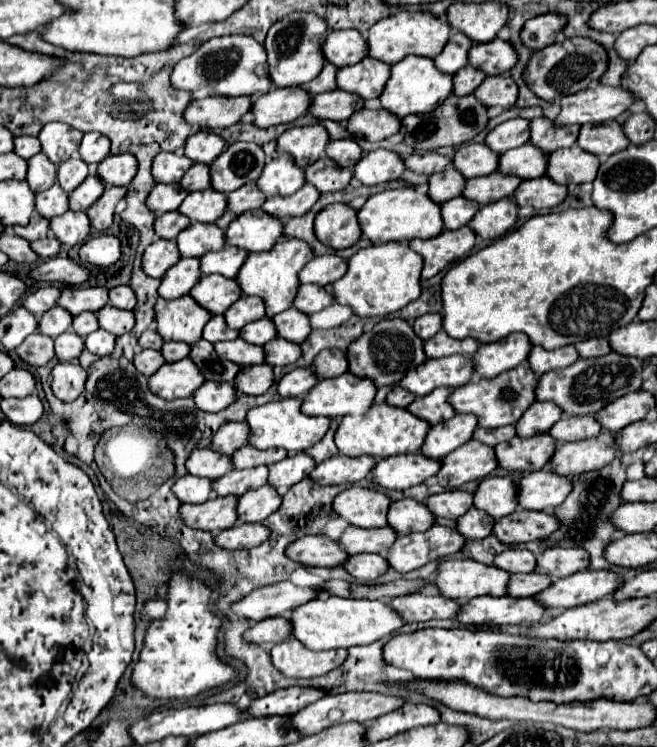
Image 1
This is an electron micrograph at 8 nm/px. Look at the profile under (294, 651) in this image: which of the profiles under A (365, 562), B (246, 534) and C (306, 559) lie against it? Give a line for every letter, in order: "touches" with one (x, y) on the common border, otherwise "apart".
A: apart
B: apart
C: apart

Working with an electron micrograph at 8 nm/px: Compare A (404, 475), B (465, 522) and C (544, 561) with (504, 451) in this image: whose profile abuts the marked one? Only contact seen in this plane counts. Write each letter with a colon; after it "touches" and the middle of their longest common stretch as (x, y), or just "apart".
A: apart
B: apart
C: apart

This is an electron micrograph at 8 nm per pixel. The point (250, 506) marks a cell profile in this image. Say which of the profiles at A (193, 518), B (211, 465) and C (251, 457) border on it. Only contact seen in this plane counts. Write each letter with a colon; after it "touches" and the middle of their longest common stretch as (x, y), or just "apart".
A: touches (237, 510)
B: apart
C: apart

